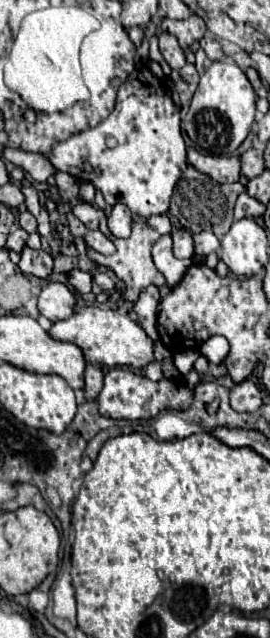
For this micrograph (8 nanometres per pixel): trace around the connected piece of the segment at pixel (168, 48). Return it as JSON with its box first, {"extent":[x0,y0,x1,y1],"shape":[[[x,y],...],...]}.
{"extent":[158,33,186,71],"shape":[[[160,33],[158,41],[160,41],[160,53],[164,55],[166,63],[172,69],[176,69],[176,71],[182,69],[182,65],[186,63],[186,59],[184,59],[184,51],[178,45],[178,39],[174,35],[170,35],[170,33]]]}

